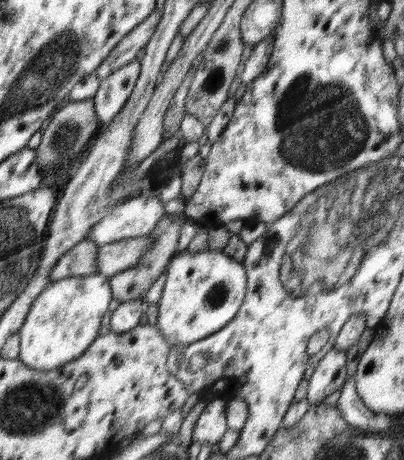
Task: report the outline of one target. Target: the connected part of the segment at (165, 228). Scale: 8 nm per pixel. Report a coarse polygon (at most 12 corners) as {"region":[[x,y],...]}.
{"region":[[183,212],[163,214],[140,263],[109,278],[120,303],[142,298],[176,255]]}

